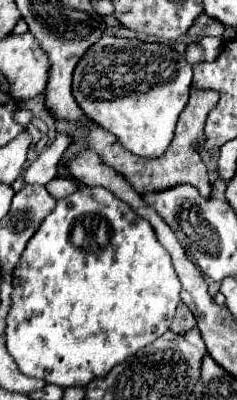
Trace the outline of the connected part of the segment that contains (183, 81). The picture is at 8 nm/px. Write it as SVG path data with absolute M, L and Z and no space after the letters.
M103 35L77 63L73 73L73 95L79 107L103 129L111 131L121 145L145 159L161 157L173 141L175 123L189 101L191 65L173 47L163 43L143 43L137 39L121 39Z

